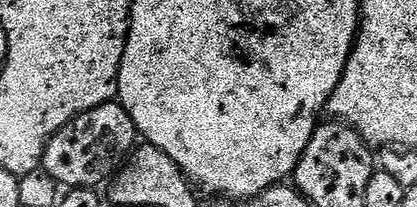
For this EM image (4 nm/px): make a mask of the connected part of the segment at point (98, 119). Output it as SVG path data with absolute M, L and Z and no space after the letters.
M102 104L76 116L61 131L52 134L43 151L41 168L64 189L98 189L99 184L106 185L122 167L136 144L135 123L122 104Z

